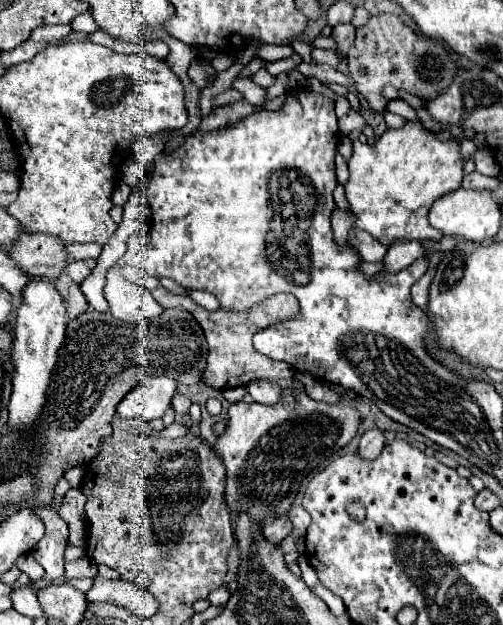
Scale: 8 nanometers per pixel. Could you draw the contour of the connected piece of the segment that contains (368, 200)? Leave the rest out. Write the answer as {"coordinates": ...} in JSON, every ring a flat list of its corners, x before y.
{"coordinates":[[408,121,404,129,392,131,388,129,374,145,362,143,356,139,353,141,352,157,348,159,350,179,346,183,346,199,350,205,350,215,354,217,352,227,362,229,376,237,384,247,394,245,398,239,432,239,440,241,442,235,428,225,428,211,432,203,440,197,444,197,450,191,456,191,462,181,462,163,464,157,460,155,458,143,442,143,428,135,420,123]]}

